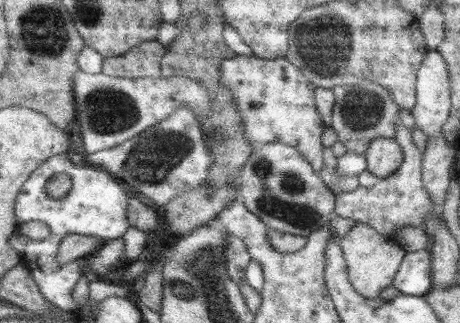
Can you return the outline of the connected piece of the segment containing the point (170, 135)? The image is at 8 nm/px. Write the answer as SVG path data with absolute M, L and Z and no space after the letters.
M180 105L161 122L155 123L154 126L116 147L89 154L86 161L90 166L109 171L110 175L113 173L112 176L121 180L128 191L137 193L139 197L151 203L151 207L163 209L175 195L185 190L196 189L208 177L208 168L212 160L207 144L204 143L204 137L205 133L201 131L201 123L193 115L193 111Z

